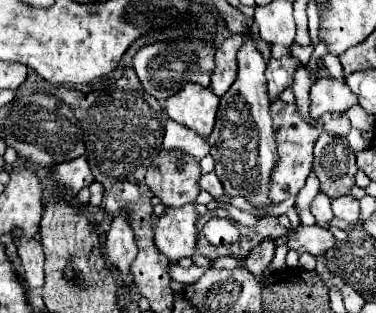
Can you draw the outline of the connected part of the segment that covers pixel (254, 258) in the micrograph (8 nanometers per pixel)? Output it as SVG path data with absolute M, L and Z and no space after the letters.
M272 239L260 241L260 243L248 253L248 257L244 259L244 261L246 261L244 267L248 267L258 279L262 279L264 267L270 265L270 261L274 259L274 249L276 249L276 245L274 245Z

